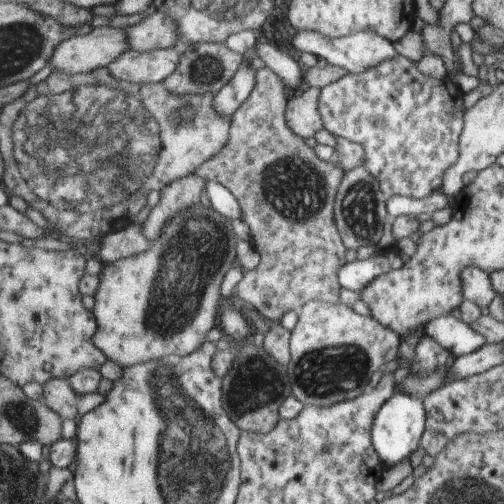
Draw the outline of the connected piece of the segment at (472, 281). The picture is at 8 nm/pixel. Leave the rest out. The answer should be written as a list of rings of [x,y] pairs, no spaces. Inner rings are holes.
[[[466,267],[461,272],[461,276],[464,298],[474,302],[480,308],[488,307],[498,295],[491,283],[490,275],[482,269]]]

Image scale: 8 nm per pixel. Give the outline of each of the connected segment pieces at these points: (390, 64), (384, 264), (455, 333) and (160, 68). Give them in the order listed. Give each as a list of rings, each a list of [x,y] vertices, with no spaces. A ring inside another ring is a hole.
[[[404,55],[383,60],[360,74],[348,74],[339,82],[335,81],[322,91],[320,110],[325,128],[336,138],[344,137],[363,147],[364,168],[382,188],[382,192],[391,197],[402,195],[416,200],[434,195],[442,186],[442,176],[446,175],[460,156],[459,138],[462,126],[465,126],[462,92],[450,78],[432,78],[418,70],[417,63]]]
[[[398,252],[376,254],[368,259],[349,262],[342,271],[340,278],[345,288],[360,292],[374,280],[403,266],[402,258]]]
[[[452,315],[431,320],[426,326],[426,334],[448,350],[453,358],[470,354],[486,343],[468,323]]]
[[[183,47],[148,52],[132,49],[126,51],[109,67],[118,80],[125,80],[147,87],[150,84],[164,82],[178,70],[183,50]]]

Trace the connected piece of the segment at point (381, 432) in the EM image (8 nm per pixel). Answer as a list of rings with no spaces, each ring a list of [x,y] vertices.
[[[396,392],[383,404],[375,416],[371,439],[376,452],[385,462],[387,468],[396,468],[396,464],[404,464],[404,460],[412,460],[416,452],[420,452],[426,431],[427,411],[424,399],[418,399],[408,393]]]

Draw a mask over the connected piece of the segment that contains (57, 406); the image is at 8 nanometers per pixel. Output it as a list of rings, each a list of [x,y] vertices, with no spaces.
[[[55,378],[45,384],[45,400],[50,408],[59,412],[64,419],[78,418],[80,395],[69,379]]]

